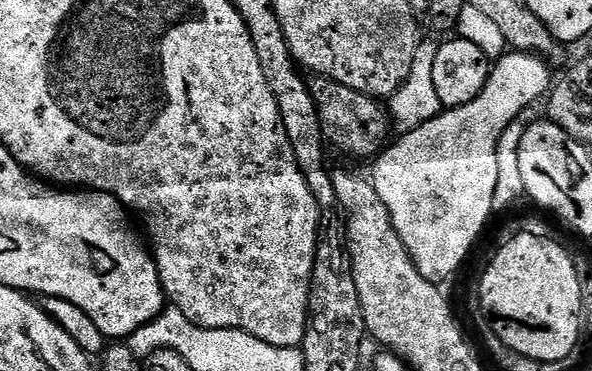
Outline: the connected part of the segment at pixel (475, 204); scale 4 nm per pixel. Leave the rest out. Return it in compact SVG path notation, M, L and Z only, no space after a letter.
M511 51L510 56L506 56L502 61L495 63L490 69L490 77L484 86L482 93L476 97L472 102L465 104L463 108L448 108L439 112L436 118L432 118L428 122L424 122L419 128L411 128L398 140L398 145L387 147L373 161L374 176L372 175L372 183L376 194L380 194L380 198L384 201L384 206L388 206L388 214L392 218L392 226L396 226L396 234L400 234L400 242L404 242L404 246L408 250L408 254L412 258L412 262L416 266L416 270L420 270L420 274L425 280L432 280L435 282L443 282L462 263L466 260L466 255L470 252L470 247L478 240L478 235L486 228L486 223L489 222L490 216L494 212L494 195L496 194L496 154L500 150L498 144L502 140L502 135L506 132L506 127L517 118L521 112L526 112L538 99L545 97L552 87L552 76L550 80L551 65L547 63L541 56L532 56L529 52Z

